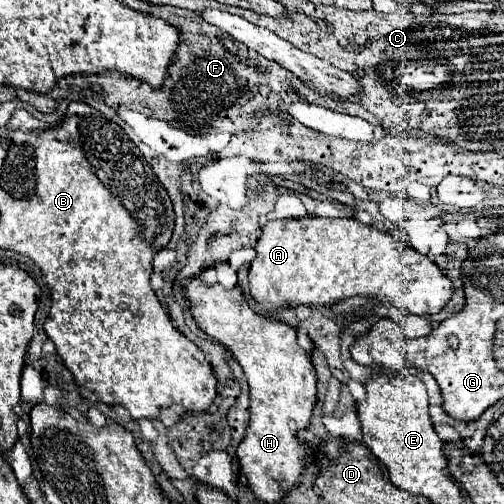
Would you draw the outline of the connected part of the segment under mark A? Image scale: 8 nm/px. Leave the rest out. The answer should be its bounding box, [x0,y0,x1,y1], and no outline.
[249,217,453,317]

